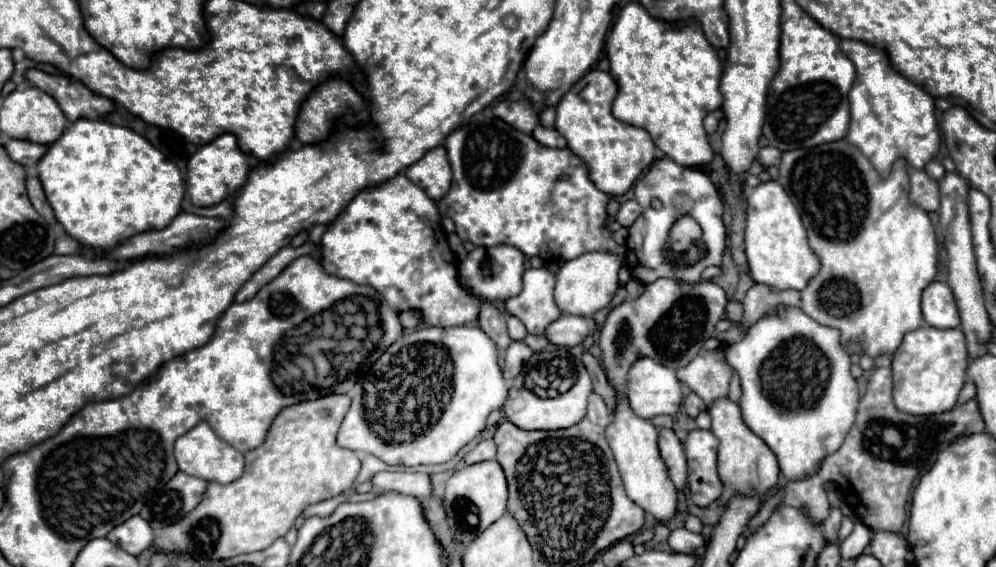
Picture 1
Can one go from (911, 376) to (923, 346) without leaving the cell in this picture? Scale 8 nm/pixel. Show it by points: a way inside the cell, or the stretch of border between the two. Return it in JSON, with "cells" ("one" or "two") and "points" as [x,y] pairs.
{"cells":"one","points":[[915,360]]}

